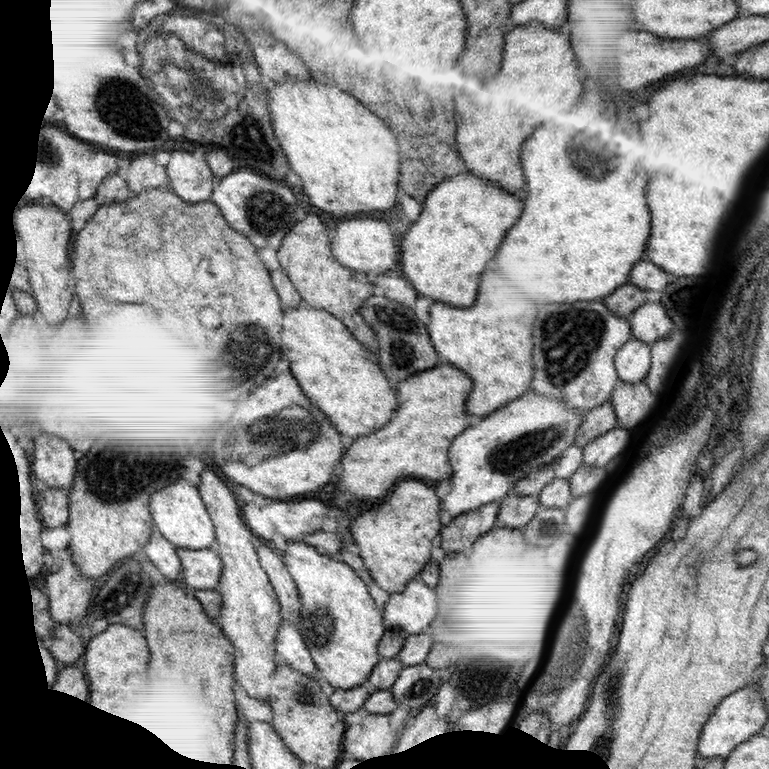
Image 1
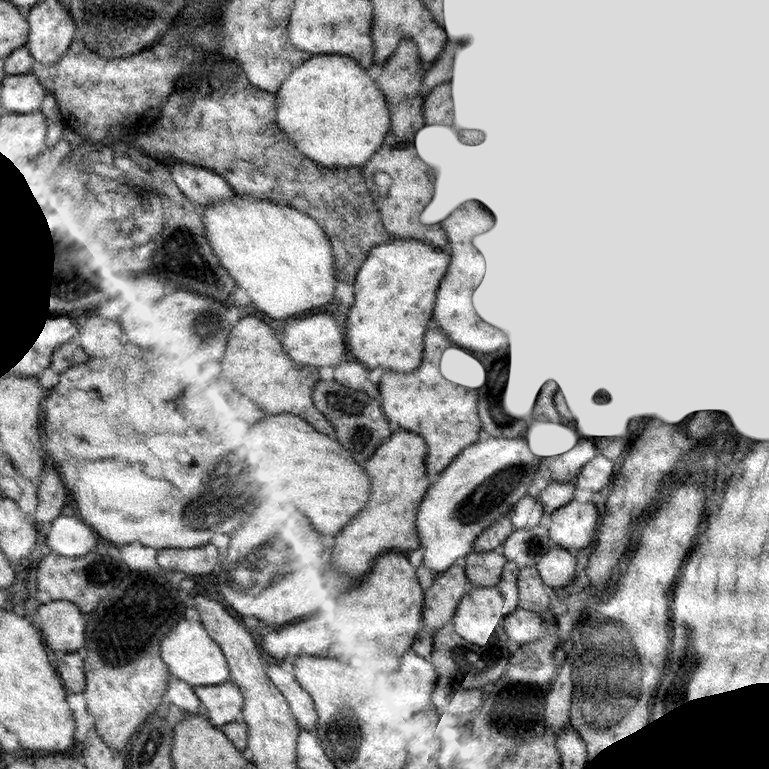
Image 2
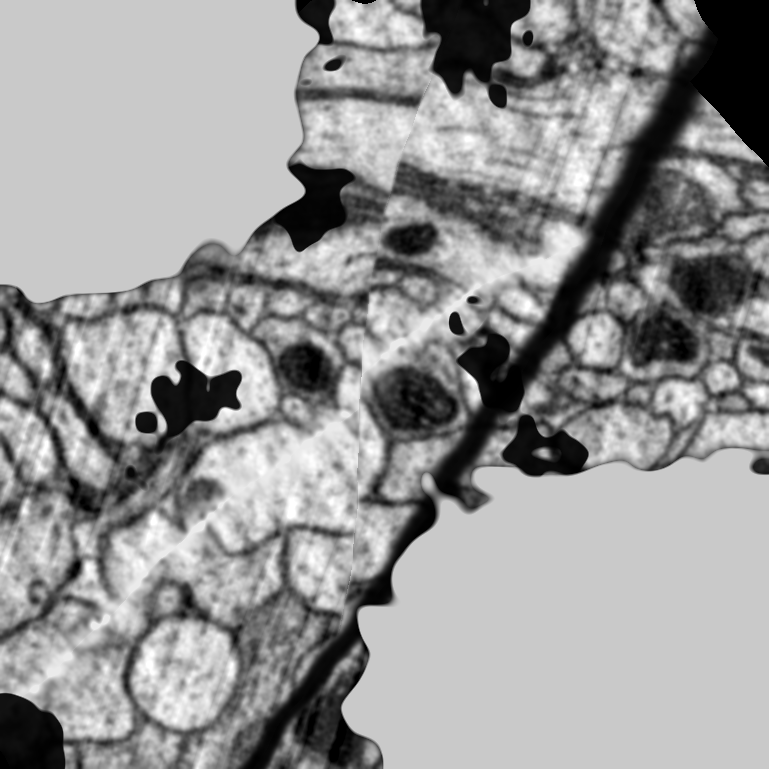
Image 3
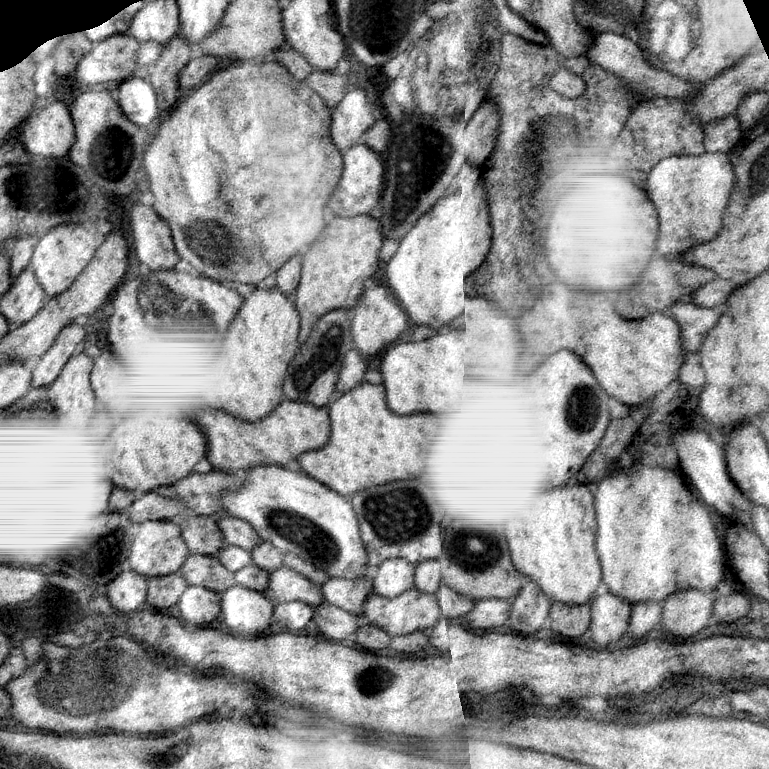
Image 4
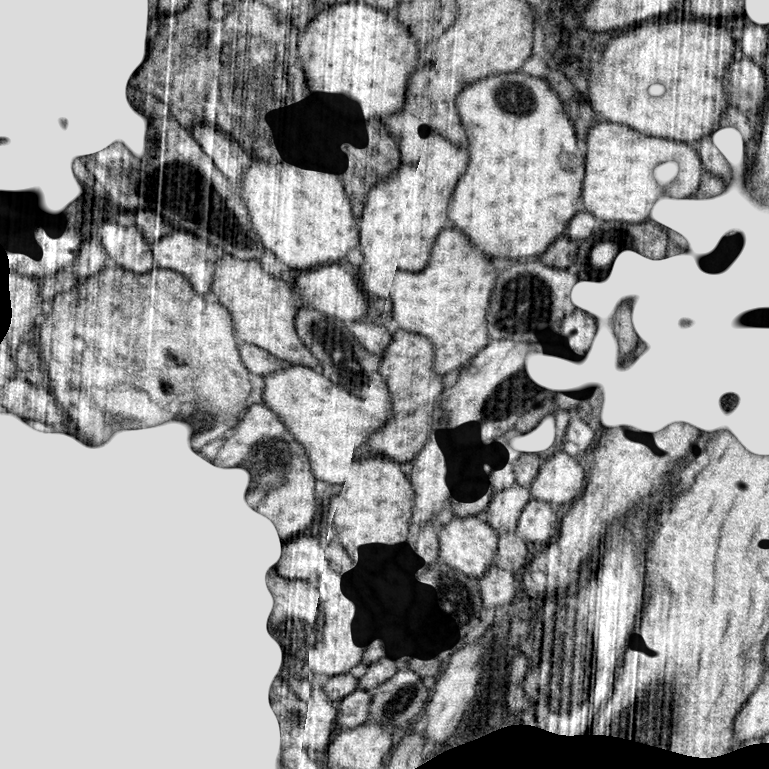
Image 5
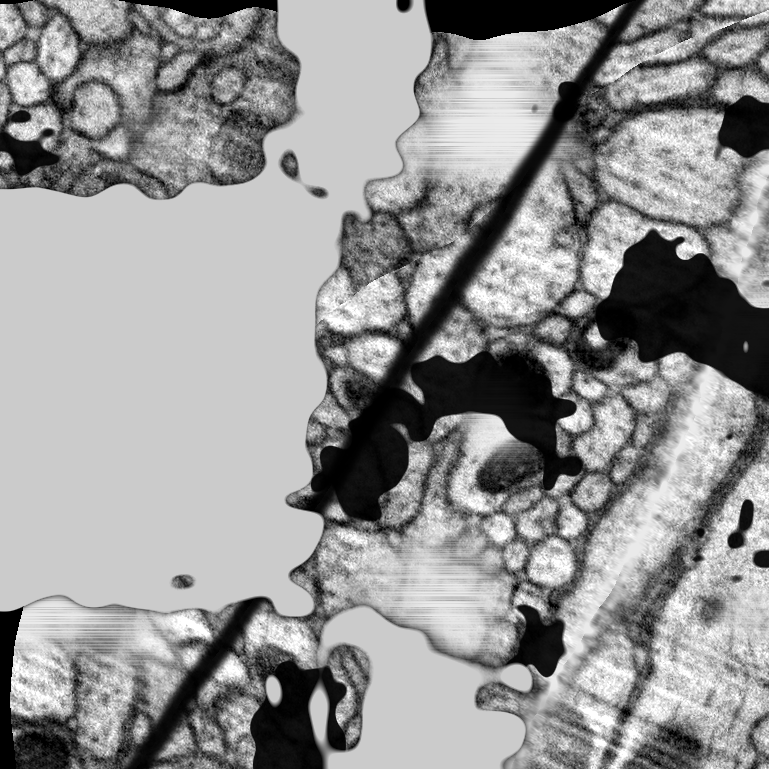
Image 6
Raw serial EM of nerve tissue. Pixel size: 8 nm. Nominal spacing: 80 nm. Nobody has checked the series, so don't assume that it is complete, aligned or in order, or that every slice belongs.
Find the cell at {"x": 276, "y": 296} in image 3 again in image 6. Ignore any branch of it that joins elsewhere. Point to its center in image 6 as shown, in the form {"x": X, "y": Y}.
{"x": 676, "y": 363}

